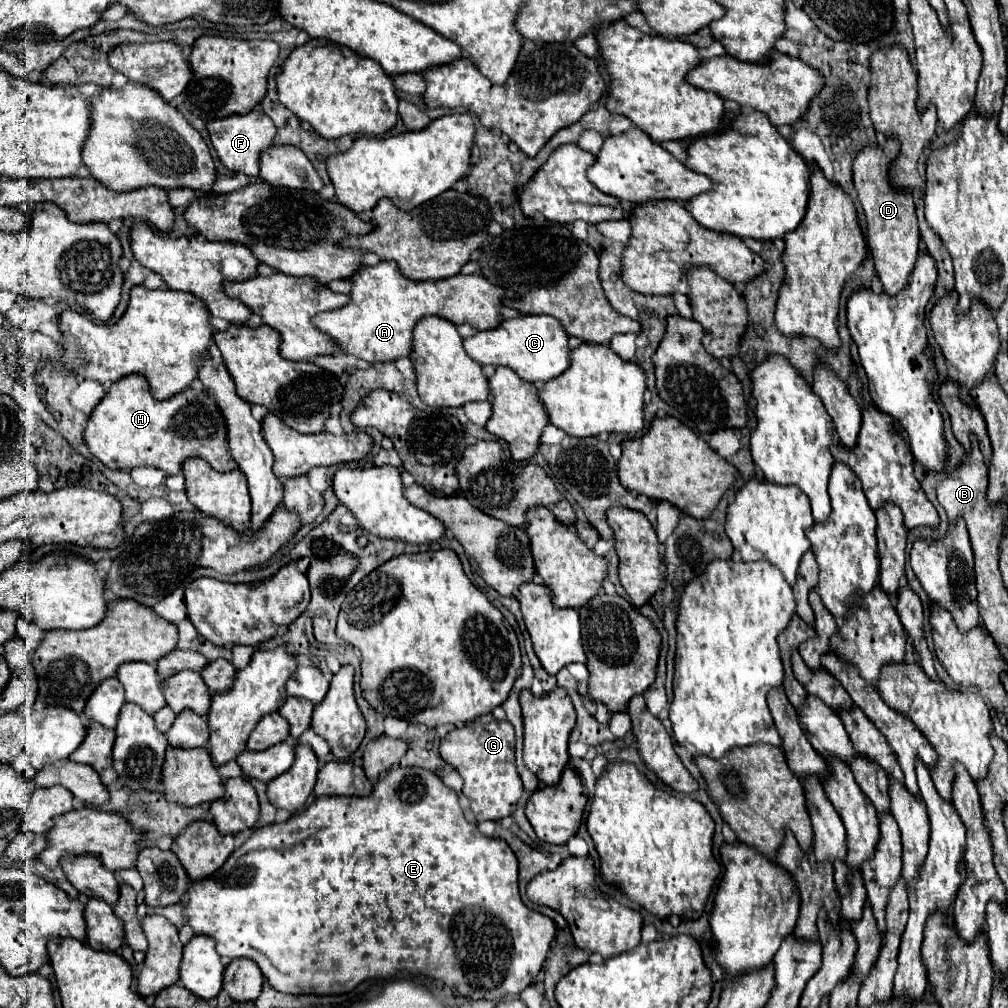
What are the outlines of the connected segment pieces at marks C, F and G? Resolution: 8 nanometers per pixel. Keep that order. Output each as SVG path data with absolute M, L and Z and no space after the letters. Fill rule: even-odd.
M520 314L502 320L492 330L476 332L464 340L464 350L478 364L512 368L526 382L546 382L560 376L568 368L568 336L556 318L546 314Z
M254 108L248 114L236 114L236 116L210 120L206 124L206 128L210 134L210 142L220 158L220 162L224 164L224 168L228 168L230 172L242 172L248 178L258 178L260 154L274 144L274 136L276 136L276 128L274 128L272 120L260 108Z
M492 720L490 724L472 722L464 728L454 728L440 742L440 756L452 764L464 780L464 796L470 802L470 810L478 822L500 820L514 812L518 798L522 796L522 780L514 764L514 728L512 724Z

